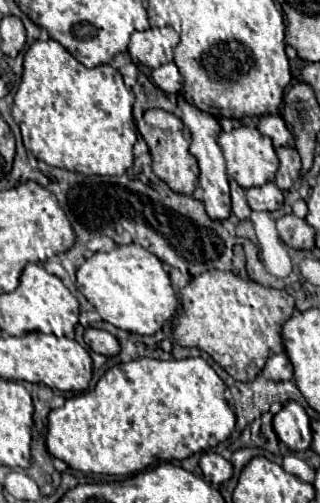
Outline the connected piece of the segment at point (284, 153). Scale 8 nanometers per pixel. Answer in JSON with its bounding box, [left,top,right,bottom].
[274,147,300,191]

